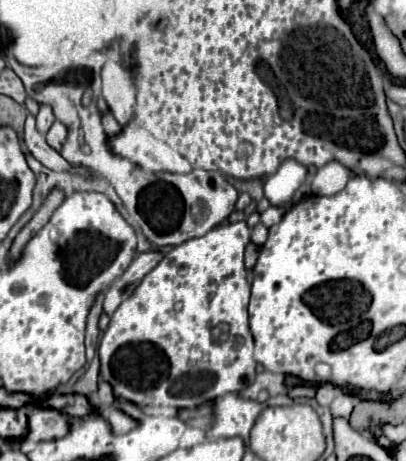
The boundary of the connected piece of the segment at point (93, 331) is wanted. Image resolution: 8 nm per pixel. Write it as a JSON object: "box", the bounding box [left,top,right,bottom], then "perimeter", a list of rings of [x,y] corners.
{"box":[85,293,104,361],"perimeter":[[[100,293],[96,297],[96,301],[92,306],[86,325],[85,332],[85,346],[86,346],[86,358],[87,361],[91,361],[97,354],[98,338],[99,338],[99,328],[98,320],[103,313],[102,304],[104,301],[104,294]]]}

